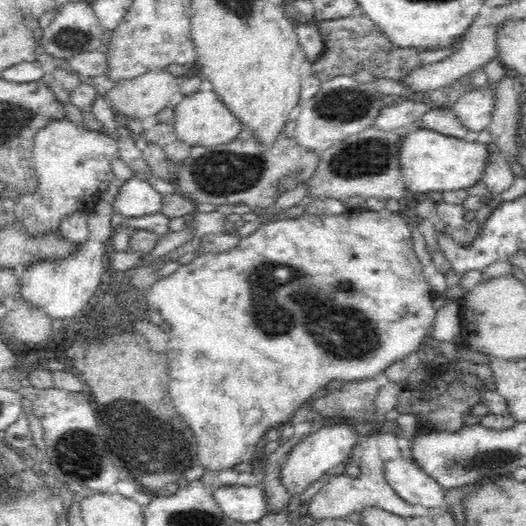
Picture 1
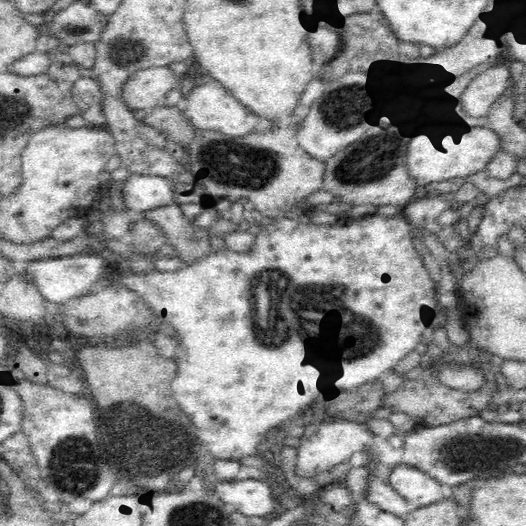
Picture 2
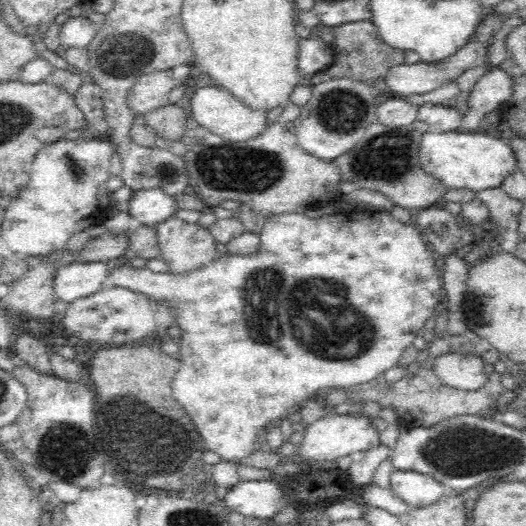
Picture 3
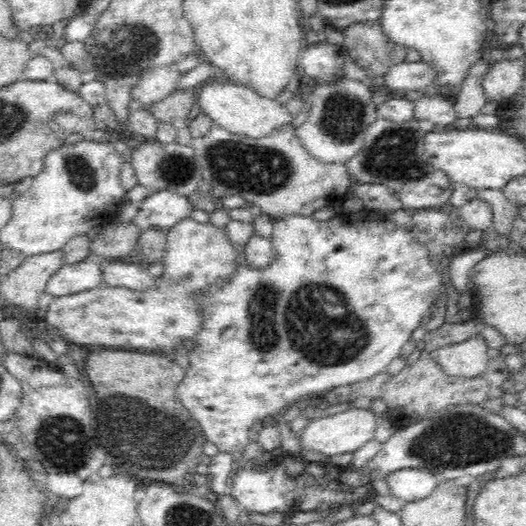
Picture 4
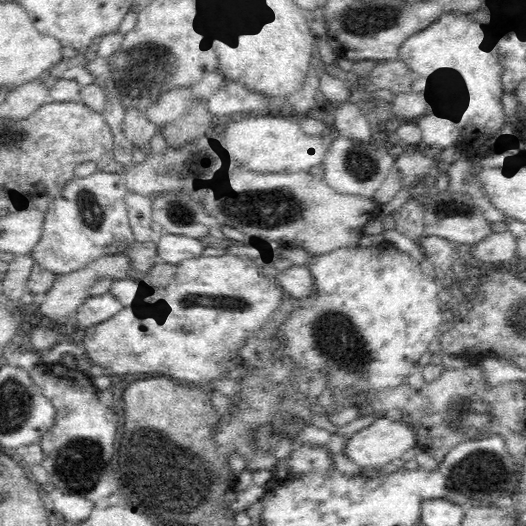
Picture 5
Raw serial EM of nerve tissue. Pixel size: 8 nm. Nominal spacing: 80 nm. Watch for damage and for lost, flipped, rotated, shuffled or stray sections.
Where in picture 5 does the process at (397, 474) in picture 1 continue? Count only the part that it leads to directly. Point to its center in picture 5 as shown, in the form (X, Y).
(442, 516)

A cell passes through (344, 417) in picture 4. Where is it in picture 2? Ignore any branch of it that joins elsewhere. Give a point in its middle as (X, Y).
(334, 442)

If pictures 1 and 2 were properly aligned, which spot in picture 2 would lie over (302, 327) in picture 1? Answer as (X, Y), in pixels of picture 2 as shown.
(302, 333)

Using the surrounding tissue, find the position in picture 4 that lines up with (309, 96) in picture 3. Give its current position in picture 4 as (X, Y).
(312, 95)

